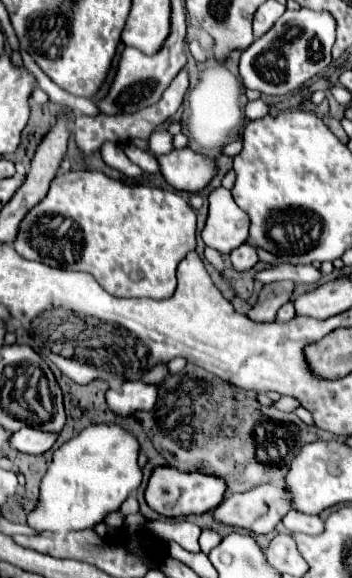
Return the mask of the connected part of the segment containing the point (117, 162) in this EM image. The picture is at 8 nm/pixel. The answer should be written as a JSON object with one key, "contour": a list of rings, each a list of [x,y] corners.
{"contour":[[[105,141],[105,143],[101,145],[101,155],[103,155],[103,161],[105,161],[109,167],[121,171],[121,173],[127,175],[127,177],[143,175],[143,171],[141,171],[135,163],[131,163],[131,161],[127,159],[127,155],[123,153],[123,149],[121,149],[119,145],[111,143],[111,141]]]}

